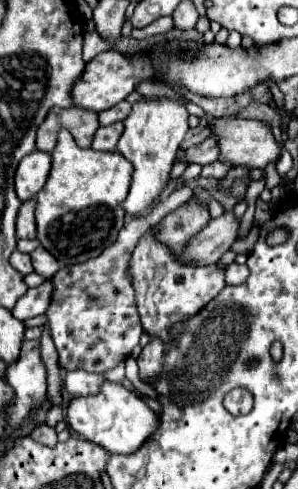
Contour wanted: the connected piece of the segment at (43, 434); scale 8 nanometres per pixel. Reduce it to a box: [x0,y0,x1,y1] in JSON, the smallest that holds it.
[30,423,58,447]

